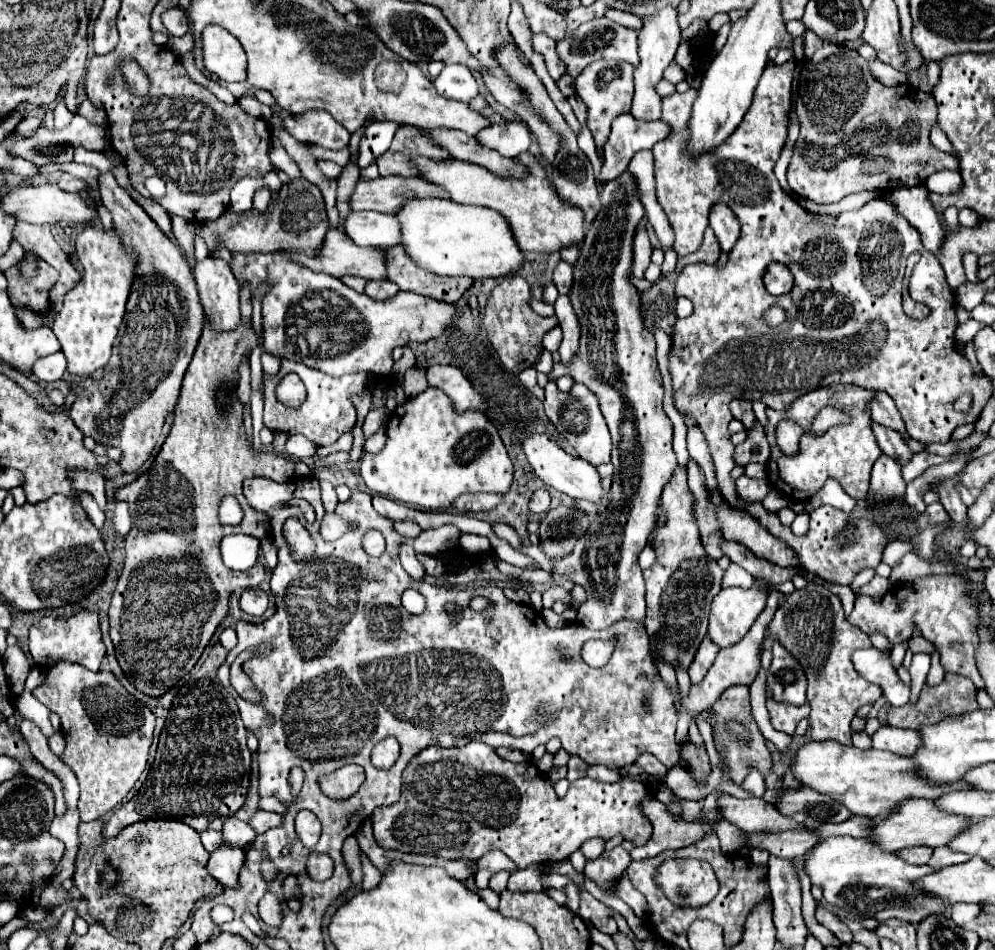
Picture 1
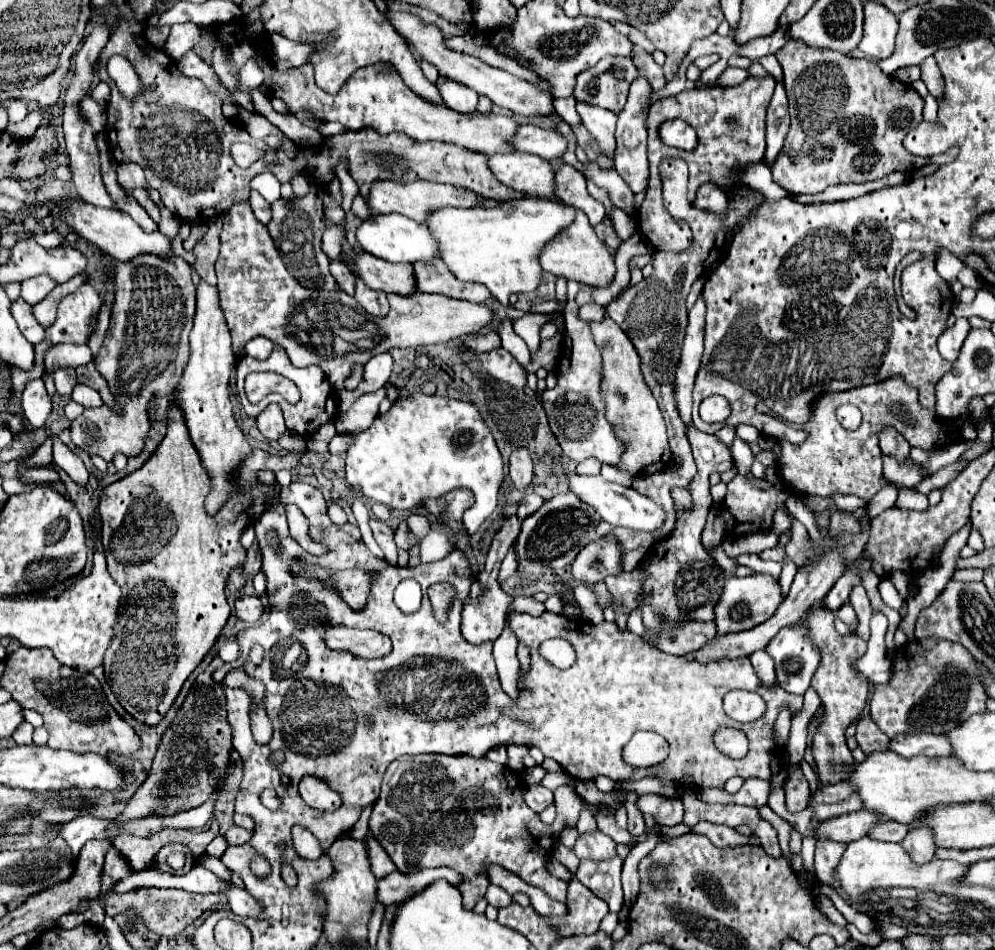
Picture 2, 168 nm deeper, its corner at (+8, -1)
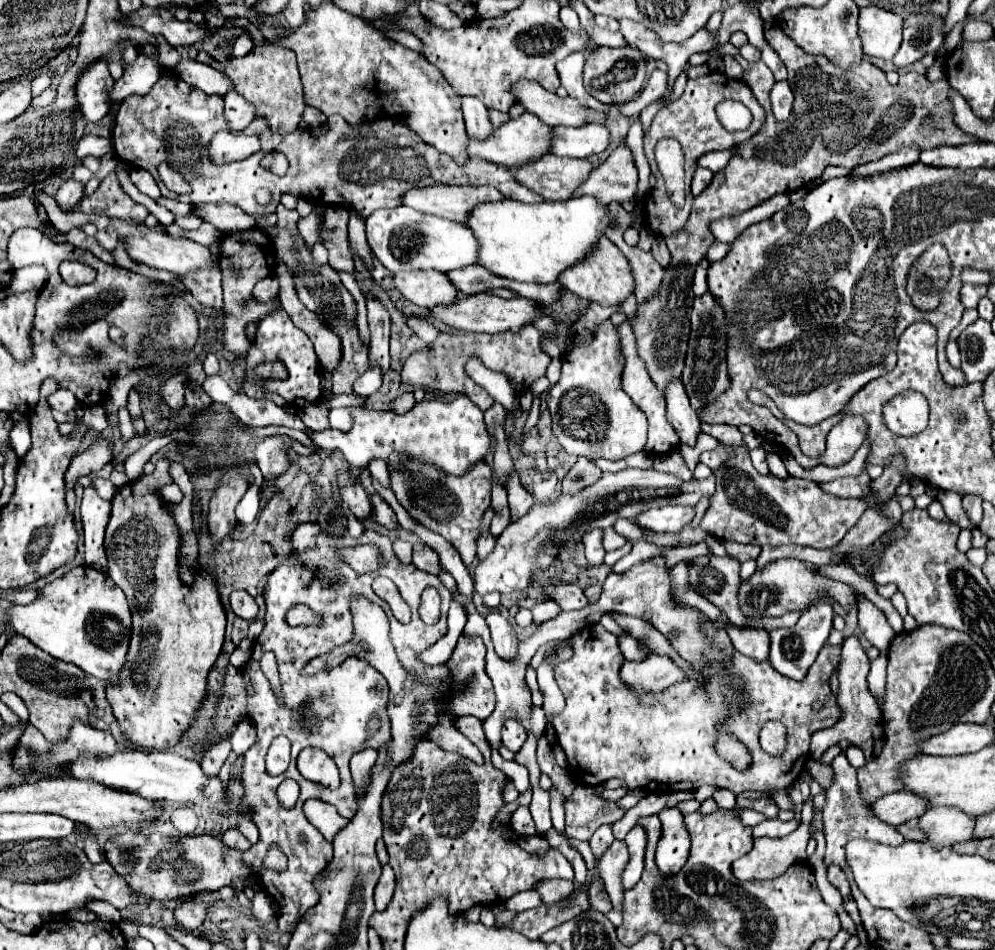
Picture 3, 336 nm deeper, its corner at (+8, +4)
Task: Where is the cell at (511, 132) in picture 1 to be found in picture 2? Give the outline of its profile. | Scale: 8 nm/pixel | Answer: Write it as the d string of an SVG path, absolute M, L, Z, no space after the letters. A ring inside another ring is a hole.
M532 124L518 126L516 134L510 138L508 144L512 146L512 150L530 152L530 154L536 154L544 160L560 158L566 152L566 140L558 132L538 128Z

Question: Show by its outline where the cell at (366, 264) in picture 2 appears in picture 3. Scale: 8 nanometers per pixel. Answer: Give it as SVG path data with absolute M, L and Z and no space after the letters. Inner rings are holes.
M404 271L394 275L396 289L414 305L434 309L436 305L448 305L456 299L458 289L440 271Z

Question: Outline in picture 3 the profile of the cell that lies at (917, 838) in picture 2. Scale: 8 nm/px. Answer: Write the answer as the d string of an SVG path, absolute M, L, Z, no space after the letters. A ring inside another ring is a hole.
M932 807L932 809L928 809L928 813L924 813L924 817L920 817L920 827L928 835L928 841L932 845L940 847L940 845L954 845L954 843L972 839L976 821L956 807Z

